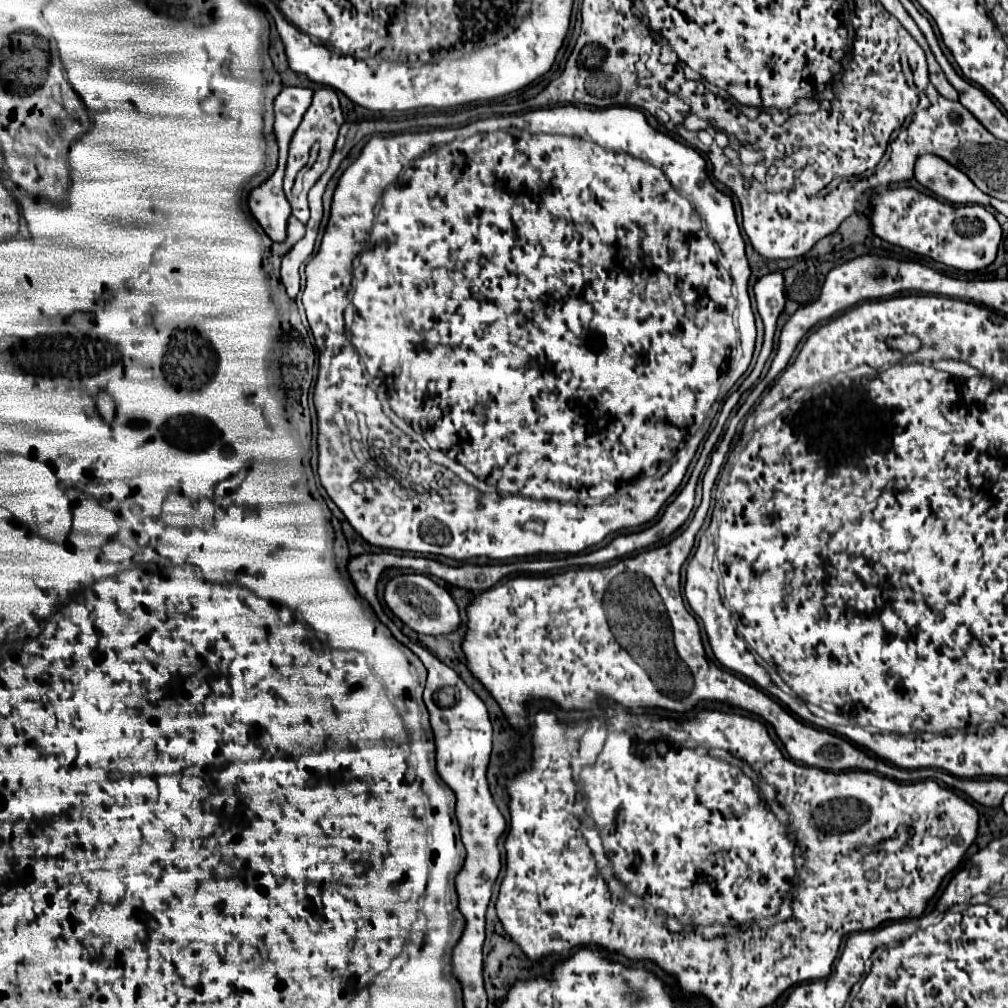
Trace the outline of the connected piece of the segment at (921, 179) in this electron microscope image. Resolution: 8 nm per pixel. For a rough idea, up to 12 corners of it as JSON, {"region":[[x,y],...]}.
{"region":[[918,157],[920,185],[950,203],[996,207],[962,171]]}

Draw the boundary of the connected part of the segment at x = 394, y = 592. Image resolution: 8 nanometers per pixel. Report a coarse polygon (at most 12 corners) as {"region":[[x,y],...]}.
{"region":[[424,573],[392,577],[384,601],[422,635],[460,625],[450,593]]}

